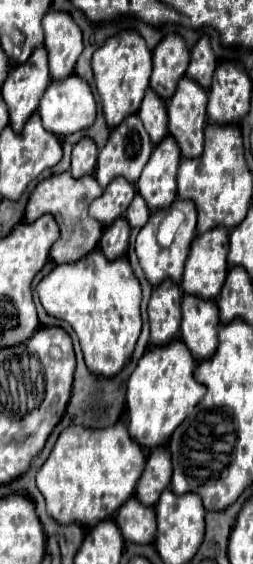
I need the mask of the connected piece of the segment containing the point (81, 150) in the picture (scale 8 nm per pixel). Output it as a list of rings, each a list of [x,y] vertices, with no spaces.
[[[82,137],[72,149],[72,169],[70,169],[70,173],[74,177],[92,175],[94,167],[96,167],[96,159],[98,159],[98,147],[96,147],[94,139]]]

